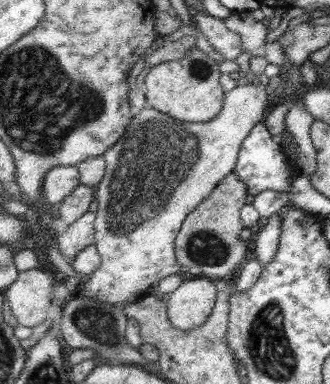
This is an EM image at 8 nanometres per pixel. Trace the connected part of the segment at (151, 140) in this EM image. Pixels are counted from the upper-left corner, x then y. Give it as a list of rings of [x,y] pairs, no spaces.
[[[250,82],[248,85],[240,86],[232,84],[232,88],[229,91],[225,91],[225,98],[222,106],[222,110],[218,113],[216,118],[210,120],[210,122],[182,122],[172,118],[167,114],[158,112],[155,108],[143,108],[140,114],[133,116],[131,121],[126,126],[124,134],[121,136],[120,141],[116,141],[104,154],[104,162],[106,162],[106,168],[102,180],[94,187],[96,192],[96,212],[94,220],[95,230],[95,246],[99,252],[101,258],[101,266],[91,275],[83,280],[80,288],[80,294],[84,297],[92,298],[100,302],[106,302],[108,304],[119,305],[123,302],[136,302],[138,299],[144,298],[146,295],[158,295],[159,282],[172,274],[183,271],[180,263],[175,257],[175,238],[181,229],[181,224],[186,219],[186,215],[191,213],[198,204],[202,203],[208,195],[214,190],[214,187],[228,174],[235,170],[235,166],[240,154],[240,149],[244,139],[250,134],[252,128],[261,122],[266,114],[266,106],[271,102],[268,101],[268,95],[266,93],[266,87],[262,83],[254,85]]]

